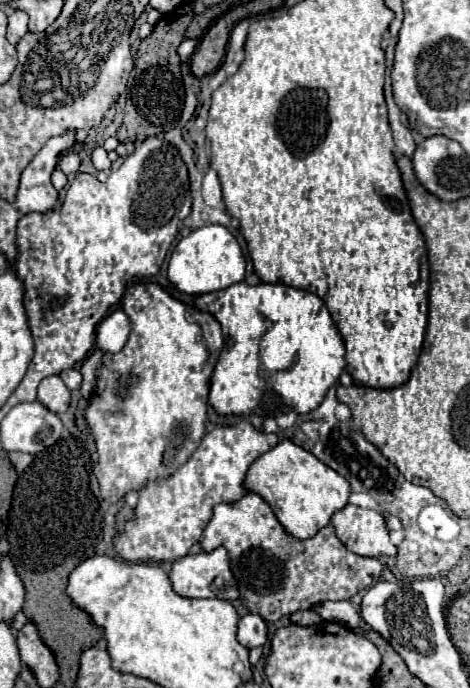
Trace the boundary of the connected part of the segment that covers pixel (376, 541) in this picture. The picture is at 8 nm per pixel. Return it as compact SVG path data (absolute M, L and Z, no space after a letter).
M347 505L341 513L333 515L331 525L335 527L335 533L343 541L343 545L357 555L397 555L397 547L389 539L385 515L377 509Z

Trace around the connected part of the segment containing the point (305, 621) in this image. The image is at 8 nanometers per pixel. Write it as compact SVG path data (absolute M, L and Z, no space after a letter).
M309 609L309 611L297 611L297 613L293 613L291 615L291 623L295 623L295 625L321 625L325 621L319 617L319 613Z

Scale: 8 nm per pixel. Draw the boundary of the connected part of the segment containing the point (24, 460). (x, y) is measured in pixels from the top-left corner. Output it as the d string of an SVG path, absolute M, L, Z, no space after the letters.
M9 453L9 459L11 459L11 463L15 465L17 473L23 473L23 471L31 465L33 455L29 455L29 453Z

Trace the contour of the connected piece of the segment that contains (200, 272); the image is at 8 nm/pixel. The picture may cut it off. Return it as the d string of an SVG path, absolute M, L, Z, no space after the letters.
M205 225L183 237L169 261L169 279L183 293L203 295L219 289L227 289L245 275L245 257L239 241L223 225Z

